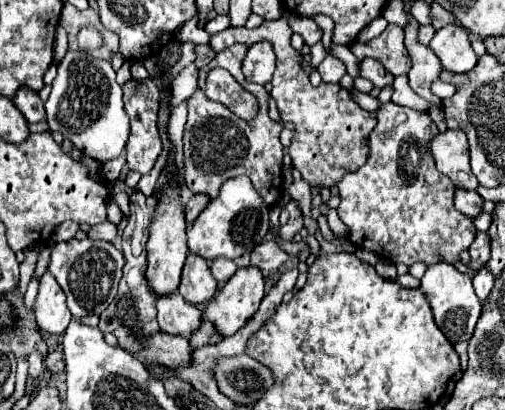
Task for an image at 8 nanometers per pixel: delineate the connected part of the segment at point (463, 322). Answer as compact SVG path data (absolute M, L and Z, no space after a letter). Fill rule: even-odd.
M437 263L427 267L425 275L421 277L421 289L431 305L435 325L441 329L441 333L455 345L459 341L469 341L475 329L475 323L481 315L481 303L477 301L477 295L473 293L471 277L465 273L459 273L449 263Z

